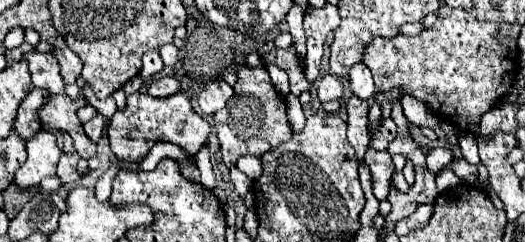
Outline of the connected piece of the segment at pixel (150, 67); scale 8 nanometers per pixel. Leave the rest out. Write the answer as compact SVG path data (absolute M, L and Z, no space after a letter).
M149 51L149 53L143 55L143 67L141 67L139 77L143 77L147 81L153 75L157 75L161 69L163 69L163 61L161 61L159 53L157 51Z

